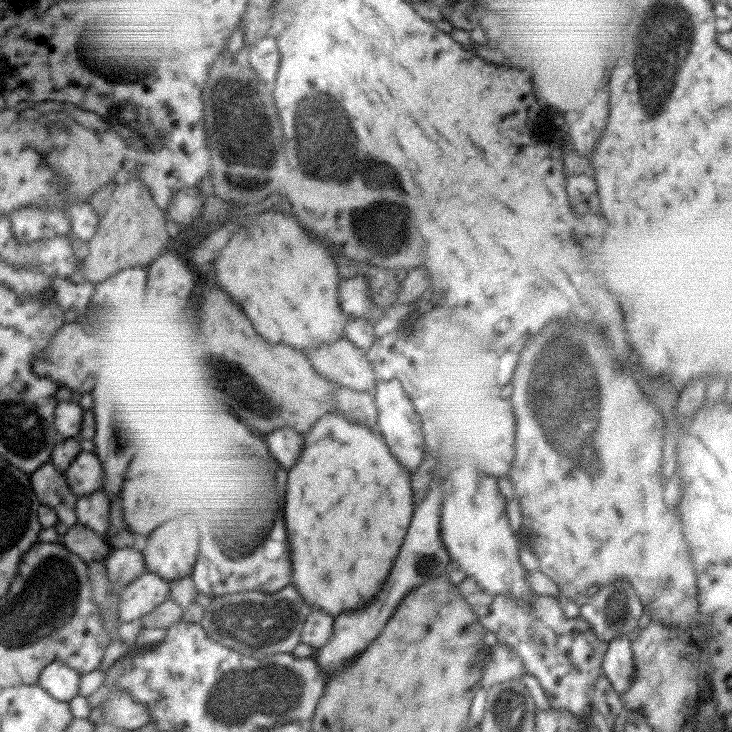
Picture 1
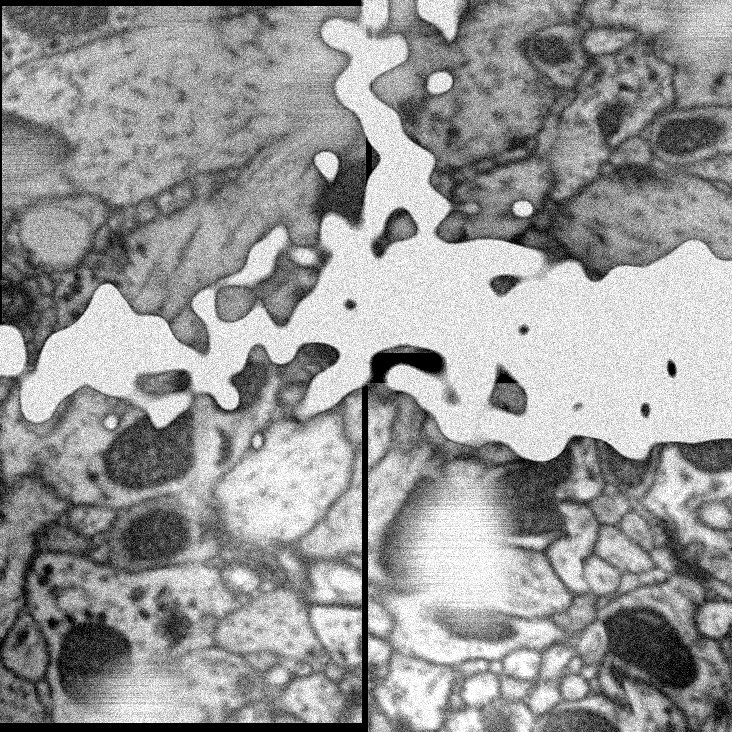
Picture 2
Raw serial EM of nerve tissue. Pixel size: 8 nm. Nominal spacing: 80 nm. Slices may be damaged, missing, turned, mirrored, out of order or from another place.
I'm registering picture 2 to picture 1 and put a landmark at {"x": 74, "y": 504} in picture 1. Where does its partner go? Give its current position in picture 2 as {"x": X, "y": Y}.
{"x": 558, "y": 666}

